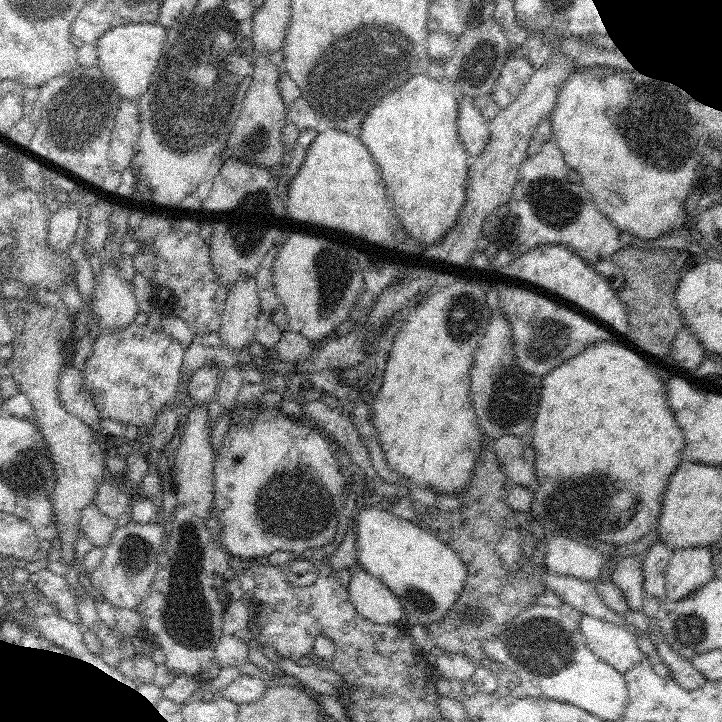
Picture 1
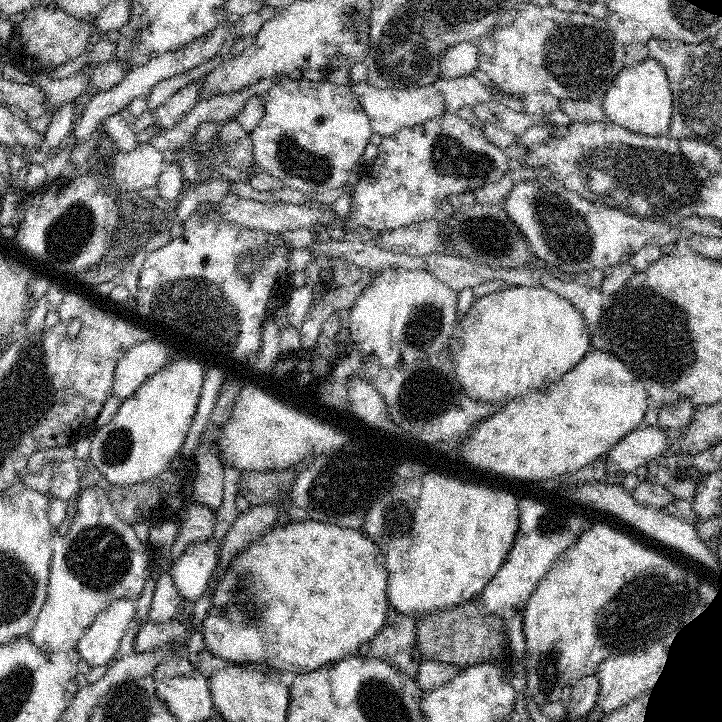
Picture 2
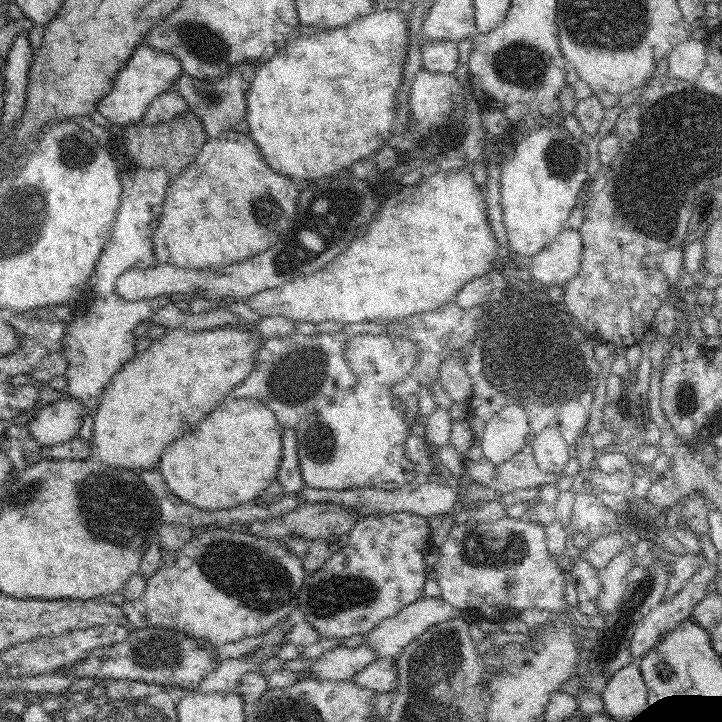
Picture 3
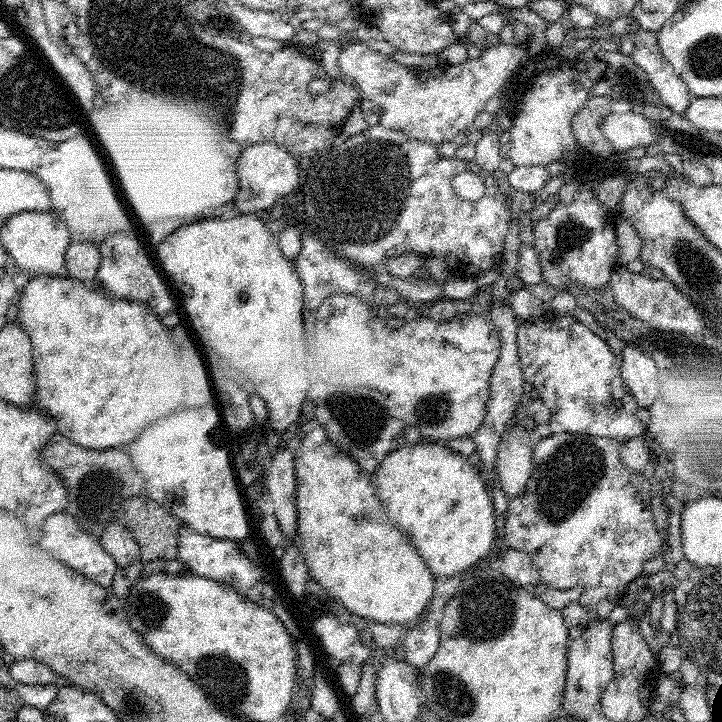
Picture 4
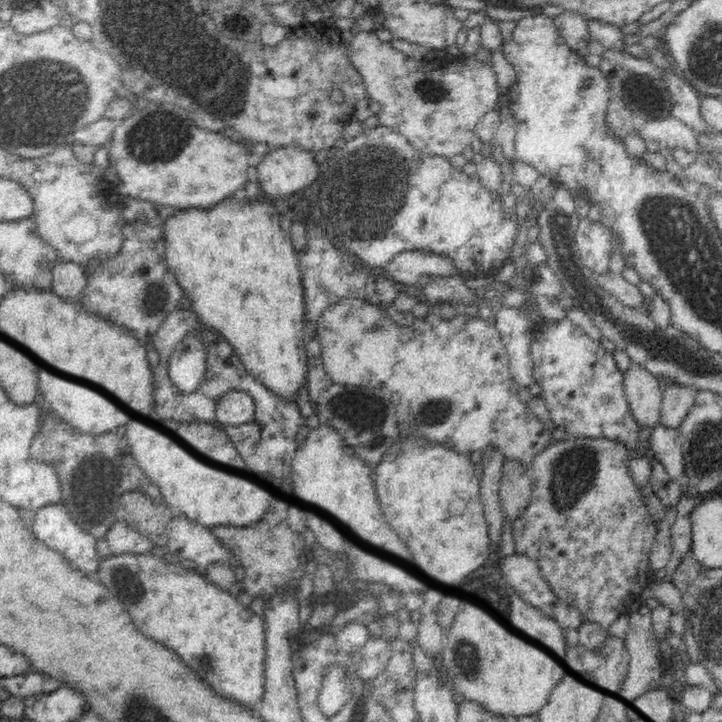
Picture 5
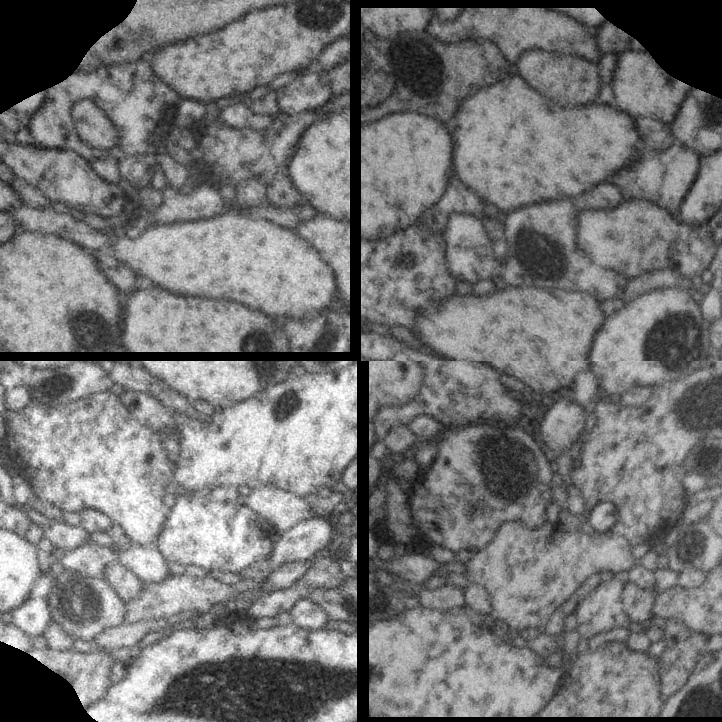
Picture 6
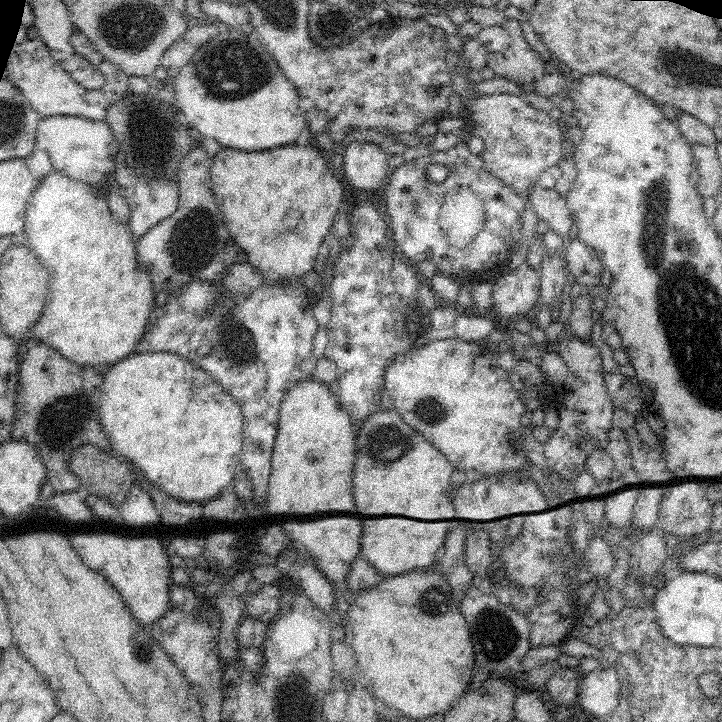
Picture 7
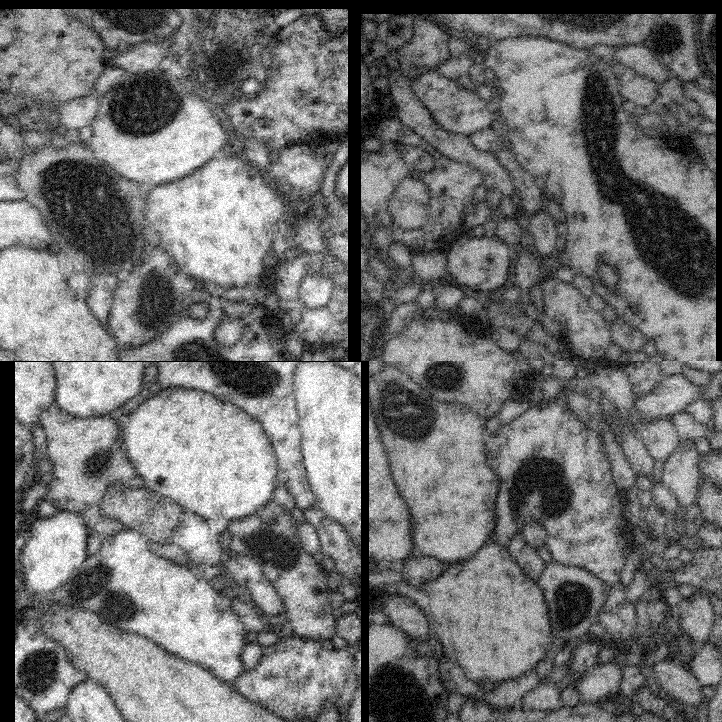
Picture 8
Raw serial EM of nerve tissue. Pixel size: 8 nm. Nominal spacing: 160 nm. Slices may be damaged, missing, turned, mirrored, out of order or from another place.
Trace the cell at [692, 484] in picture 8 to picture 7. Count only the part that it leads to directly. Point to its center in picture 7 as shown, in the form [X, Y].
[647, 509]

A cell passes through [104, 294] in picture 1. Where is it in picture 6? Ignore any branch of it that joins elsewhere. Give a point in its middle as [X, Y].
[146, 563]

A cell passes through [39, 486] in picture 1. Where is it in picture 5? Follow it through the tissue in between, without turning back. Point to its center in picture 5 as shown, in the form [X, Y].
[709, 42]

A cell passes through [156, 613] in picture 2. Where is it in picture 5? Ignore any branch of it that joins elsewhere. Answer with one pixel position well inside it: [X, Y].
[68, 279]

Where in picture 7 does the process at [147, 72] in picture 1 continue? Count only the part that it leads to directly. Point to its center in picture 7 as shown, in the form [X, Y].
[702, 610]

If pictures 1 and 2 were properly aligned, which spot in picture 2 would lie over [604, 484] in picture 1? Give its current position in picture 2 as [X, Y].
[264, 601]

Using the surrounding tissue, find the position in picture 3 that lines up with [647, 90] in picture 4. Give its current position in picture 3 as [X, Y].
[651, 633]

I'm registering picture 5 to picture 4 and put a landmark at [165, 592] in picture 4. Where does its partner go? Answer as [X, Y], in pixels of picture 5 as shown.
[155, 590]

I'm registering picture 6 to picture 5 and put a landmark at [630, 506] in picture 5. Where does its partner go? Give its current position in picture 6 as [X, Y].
[84, 499]

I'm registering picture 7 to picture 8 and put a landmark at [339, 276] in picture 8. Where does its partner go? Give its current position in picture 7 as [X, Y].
[380, 278]

